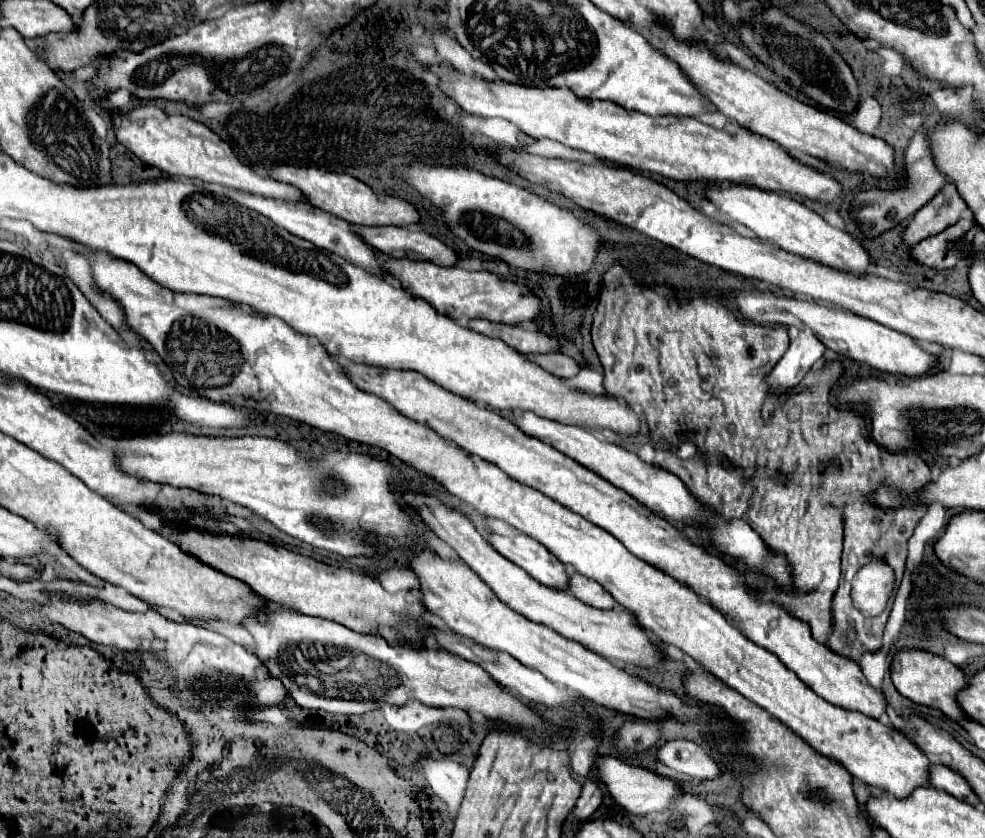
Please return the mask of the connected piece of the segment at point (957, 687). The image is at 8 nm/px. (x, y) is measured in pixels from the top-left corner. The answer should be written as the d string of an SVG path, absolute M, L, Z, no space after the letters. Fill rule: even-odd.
M903 649L903 651L899 651L895 655L895 659L891 663L891 677L893 677L893 685L897 687L897 691L901 695L909 697L911 701L933 707L933 709L941 709L953 721L969 719L965 715L965 711L959 707L959 703L957 703L957 695L959 695L959 691L963 691L963 687L967 687L969 679L951 661L947 661L947 659L939 657L939 655L933 655L929 651Z

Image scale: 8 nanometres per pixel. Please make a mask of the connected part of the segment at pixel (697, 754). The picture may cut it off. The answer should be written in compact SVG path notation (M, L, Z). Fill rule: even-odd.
M667 741L657 747L657 761L667 765L677 775L699 777L699 779L715 779L721 775L721 763L709 753L709 749L693 743L693 741Z

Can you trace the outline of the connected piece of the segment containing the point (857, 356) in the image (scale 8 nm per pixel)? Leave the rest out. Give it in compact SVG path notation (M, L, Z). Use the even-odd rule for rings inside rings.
M735 293L735 301L741 307L743 315L755 323L779 323L785 327L795 325L797 329L811 329L815 337L825 343L829 349L837 351L843 357L851 357L859 363L867 363L881 373L901 375L901 377L923 377L937 371L937 355L919 347L909 335L891 331L881 323L869 321L855 313L837 311L831 307L821 307L807 299L795 297L775 297L773 293Z

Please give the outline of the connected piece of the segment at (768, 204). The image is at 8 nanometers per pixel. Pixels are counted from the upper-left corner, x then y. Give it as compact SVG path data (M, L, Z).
M711 185L707 187L707 199L733 221L753 229L759 239L769 239L785 251L807 255L807 259L819 259L819 263L827 263L827 267L839 267L839 271L851 271L853 275L869 275L869 267L873 265L873 261L867 249L857 239L837 227L831 227L821 215L787 195L769 193L745 185L731 185L727 189Z

